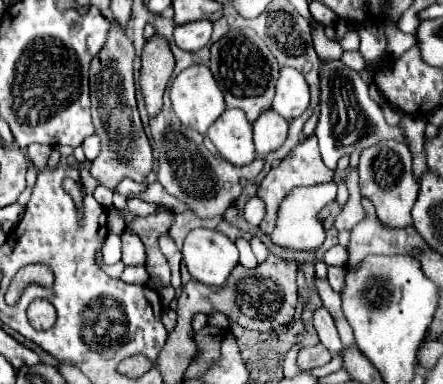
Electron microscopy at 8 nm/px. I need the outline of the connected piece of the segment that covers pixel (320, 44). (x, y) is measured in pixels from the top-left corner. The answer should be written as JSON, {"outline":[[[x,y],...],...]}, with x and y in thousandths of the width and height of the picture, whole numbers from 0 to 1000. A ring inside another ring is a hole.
{"outline":[[[707,57],[702,68],[707,68],[707,120],[711,120],[720,151],[725,151],[725,156],[743,156],[743,151],[747,151],[747,156],[761,156],[761,151],[770,151],[774,125],[770,125],[761,109],[743,104],[743,99],[729,89],[729,63],[725,63],[725,57]]]}

